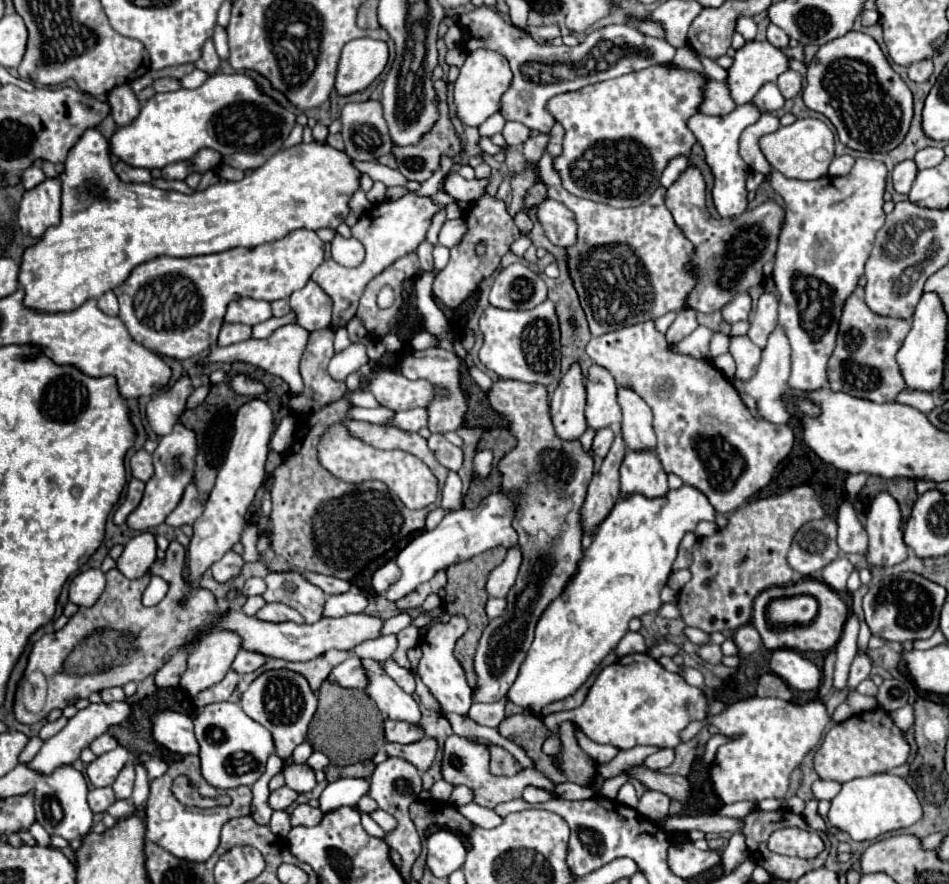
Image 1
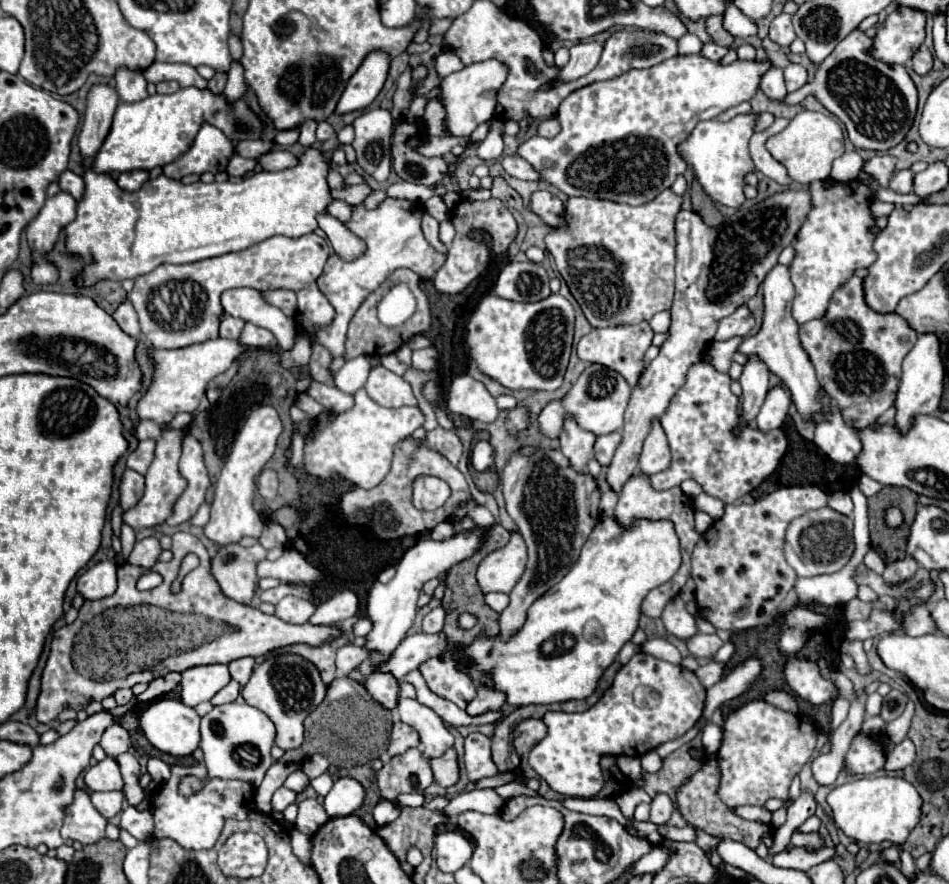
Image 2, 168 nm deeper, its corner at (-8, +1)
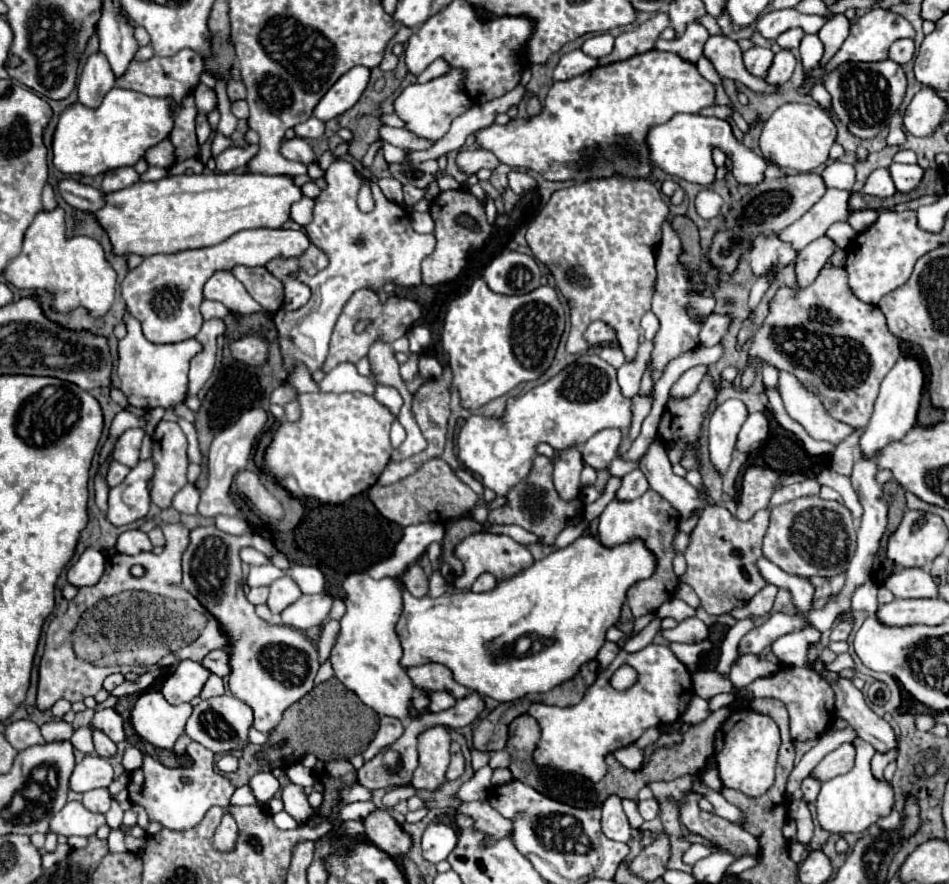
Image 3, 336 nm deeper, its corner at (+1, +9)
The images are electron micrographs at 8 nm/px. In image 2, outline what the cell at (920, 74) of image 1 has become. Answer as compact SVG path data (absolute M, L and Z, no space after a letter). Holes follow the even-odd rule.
M921 46L921 48L915 52L915 56L911 58L911 68L913 68L917 74L927 74L927 72L931 70L931 66L933 66L931 52L929 52L925 46Z

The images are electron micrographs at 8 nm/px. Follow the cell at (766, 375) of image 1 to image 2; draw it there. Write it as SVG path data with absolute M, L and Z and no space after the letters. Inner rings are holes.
M777 386L773 390L769 390L761 412L757 416L757 430L761 432L769 432L775 428L781 428L783 420L787 418L787 410L789 410L789 390L785 386Z

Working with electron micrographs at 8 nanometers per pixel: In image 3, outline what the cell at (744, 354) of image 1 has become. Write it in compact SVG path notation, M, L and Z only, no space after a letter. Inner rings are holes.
M726 400L712 412L708 424L708 450L710 450L710 462L720 474L724 474L730 466L736 438L746 416L748 408L742 400Z

